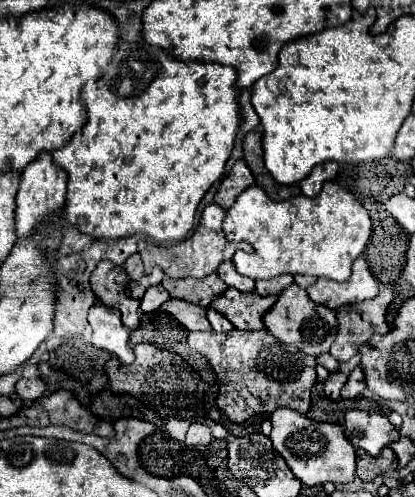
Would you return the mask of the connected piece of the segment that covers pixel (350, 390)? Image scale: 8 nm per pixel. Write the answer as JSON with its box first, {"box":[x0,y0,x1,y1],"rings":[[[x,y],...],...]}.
{"box":[341,367,366,399],"rings":[[[354,367],[354,371],[348,375],[346,385],[341,389],[342,399],[356,398],[361,395],[366,387],[366,379],[364,379],[364,369],[362,367]]]}

